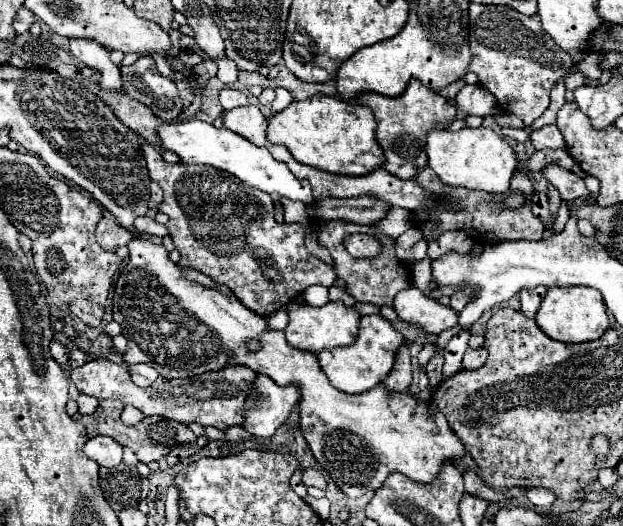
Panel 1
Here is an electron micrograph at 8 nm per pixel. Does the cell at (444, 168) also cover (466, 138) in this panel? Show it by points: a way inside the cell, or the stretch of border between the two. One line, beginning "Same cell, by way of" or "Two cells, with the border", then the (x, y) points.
Same cell, by way of (460, 155)

